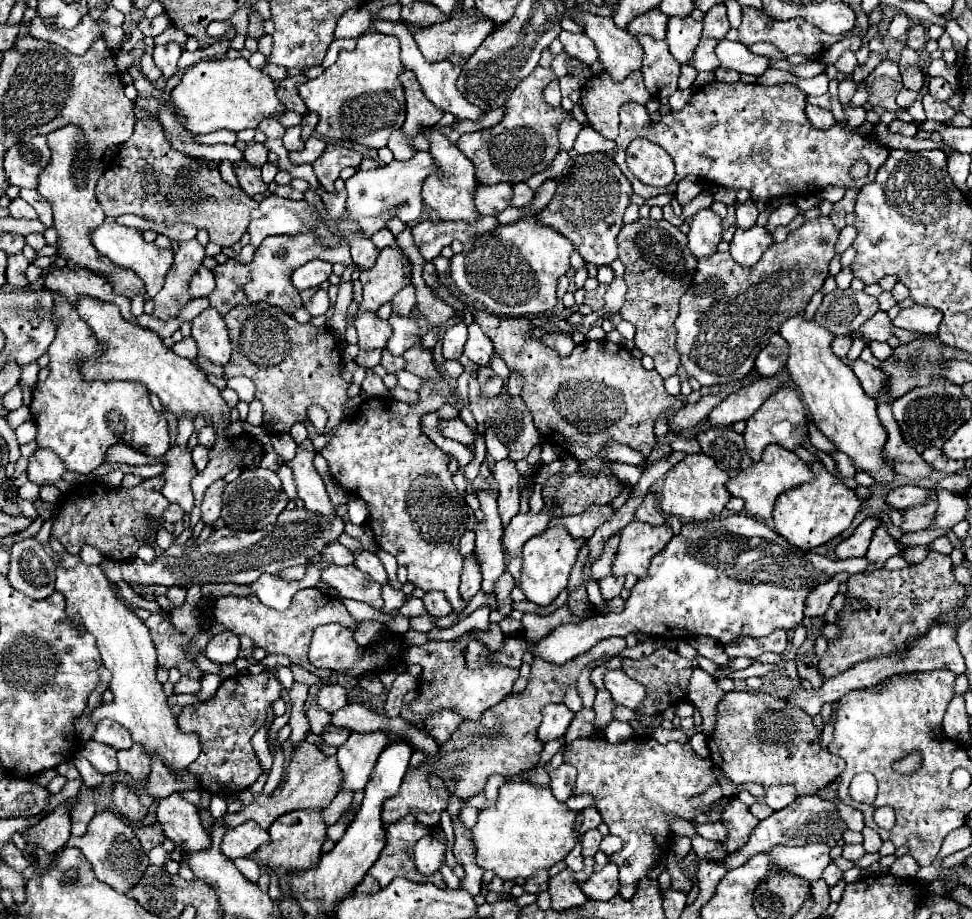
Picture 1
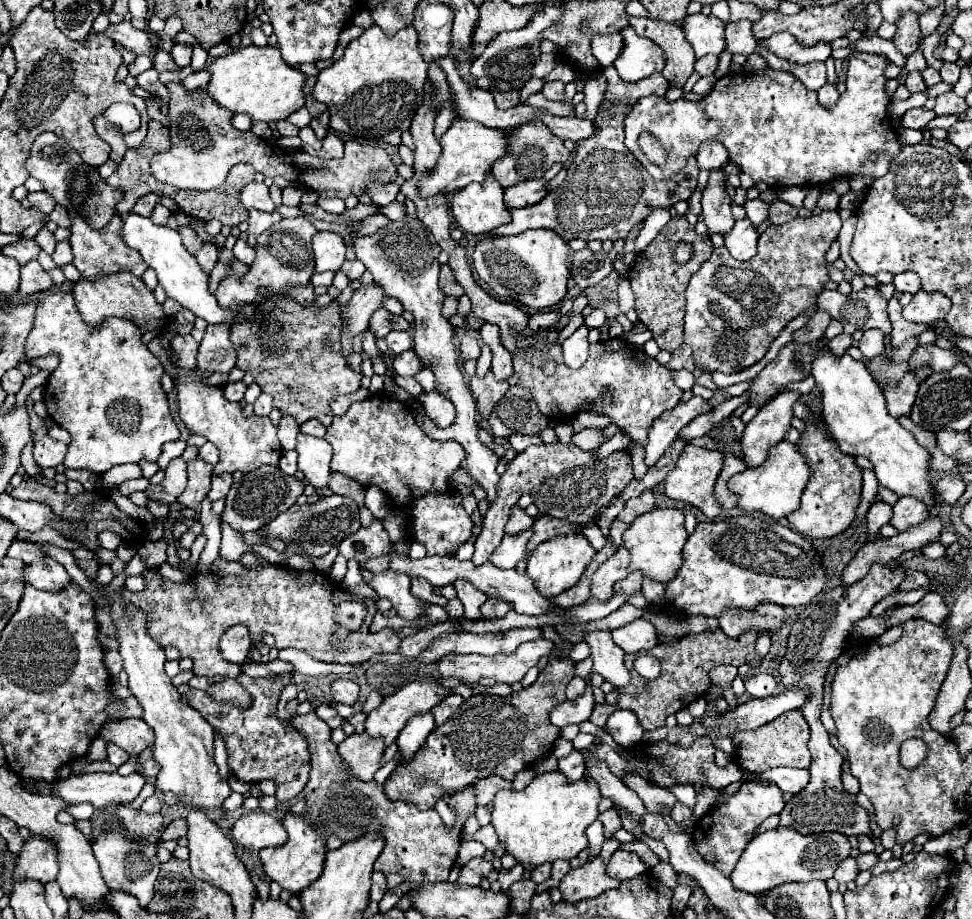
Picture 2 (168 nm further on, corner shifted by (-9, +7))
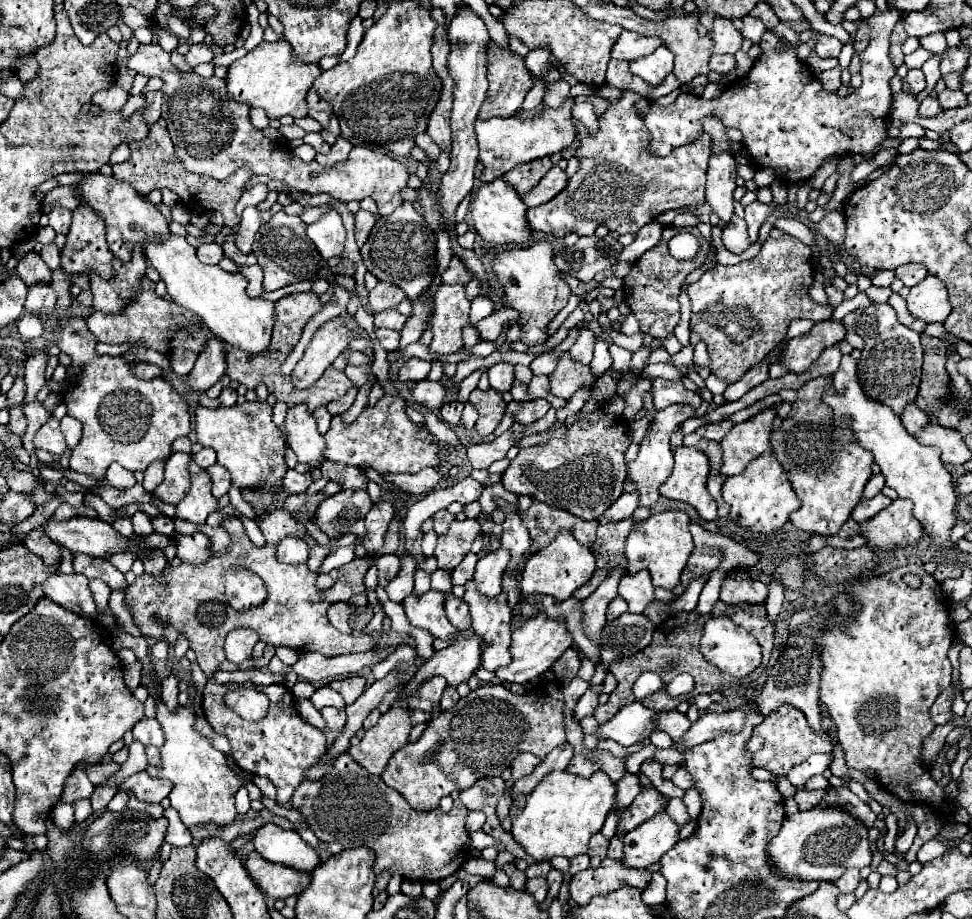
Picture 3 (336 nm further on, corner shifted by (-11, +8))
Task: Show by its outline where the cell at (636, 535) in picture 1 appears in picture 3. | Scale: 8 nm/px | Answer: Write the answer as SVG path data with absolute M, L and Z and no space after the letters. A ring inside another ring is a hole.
M666 510L652 514L648 520L634 524L632 532L626 538L626 558L628 558L628 574L636 574L638 570L648 570L652 582L660 588L676 588L680 584L682 568L688 562L688 556L694 548L690 530L690 518L680 510Z

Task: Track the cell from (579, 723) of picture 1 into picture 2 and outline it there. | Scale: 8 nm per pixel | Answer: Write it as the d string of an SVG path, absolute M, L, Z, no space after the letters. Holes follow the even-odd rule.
M722 629L718 631L706 631L706 633L698 633L698 635L684 635L680 641L676 643L658 643L656 647L650 649L650 655L654 655L656 659L660 659L660 665L662 665L662 671L660 671L660 677L654 679L654 681L646 681L642 679L632 663L634 659L638 657L638 653L630 653L626 655L626 667L632 675L628 687L624 689L618 689L618 705L596 705L592 715L590 715L590 721L598 727L604 727L606 725L606 719L612 711L616 709L630 709L638 715L638 719L642 721L642 727L644 729L656 729L656 727L664 727L664 721L668 715L688 707L694 699L706 695L706 691L710 689L710 681L708 681L708 673L710 669L714 669L716 665L722 665L722 663L730 663L730 665L742 665L742 663L750 663L750 665L760 665L760 657L754 649L756 645L756 637L758 633L756 631L748 631L740 637L728 637Z

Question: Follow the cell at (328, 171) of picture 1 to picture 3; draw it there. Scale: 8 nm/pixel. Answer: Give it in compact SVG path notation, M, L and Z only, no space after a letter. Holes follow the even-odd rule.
M152 42L138 46L136 54L128 60L128 68L134 72L142 72L148 78L158 76L164 80L162 92L166 96L166 102L162 104L162 118L168 124L176 158L188 172L224 180L240 166L248 166L254 174L266 174L272 180L282 180L290 190L306 194L326 192L342 202L362 200L370 196L378 204L382 216L394 212L402 202L400 190L406 186L410 174L398 160L390 158L388 154L374 152L366 146L354 146L348 160L338 162L330 168L320 166L316 160L312 160L312 166L306 166L306 162L300 160L289 147L271 141L250 124L250 108L246 108L246 104L234 104L234 100L230 100L224 80L216 76L204 78L196 72L178 72L170 62L170 54Z

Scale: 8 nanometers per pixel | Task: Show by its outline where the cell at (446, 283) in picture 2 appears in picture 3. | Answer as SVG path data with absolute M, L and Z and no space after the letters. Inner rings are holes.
M452 258L448 270L442 274L444 284L462 284L462 286L466 286L470 280L472 280L470 272L466 272L466 268L462 268L462 262L458 258Z

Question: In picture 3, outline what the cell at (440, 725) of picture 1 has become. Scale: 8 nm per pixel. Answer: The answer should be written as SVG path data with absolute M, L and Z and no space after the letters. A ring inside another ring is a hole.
M446 688L444 690L444 694L442 694L442 702L440 702L440 710L442 712L446 712L446 710L450 710L456 702L460 700L460 696L458 696L458 692L456 692L456 688Z

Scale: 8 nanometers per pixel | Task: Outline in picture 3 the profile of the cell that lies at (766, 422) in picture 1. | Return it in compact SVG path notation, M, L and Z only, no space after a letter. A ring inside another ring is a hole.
M766 408L760 414L752 416L750 420L736 424L720 442L724 464L722 474L734 476L746 470L746 466L758 458L760 454L768 452L770 446L770 434L772 434L772 422L776 418L776 408Z

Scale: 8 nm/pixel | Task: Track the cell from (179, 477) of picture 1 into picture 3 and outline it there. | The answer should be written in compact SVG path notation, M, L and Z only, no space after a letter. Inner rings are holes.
M202 470L198 474L192 474L190 492L178 502L176 516L202 526L206 522L208 514L218 510L216 498L212 496L210 490L212 490L212 480L206 474L206 470Z

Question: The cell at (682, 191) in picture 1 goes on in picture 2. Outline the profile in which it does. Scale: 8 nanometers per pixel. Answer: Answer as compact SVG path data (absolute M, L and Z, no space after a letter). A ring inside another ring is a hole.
M708 139L700 145L696 159L700 163L700 169L720 169L728 163L728 151L718 139Z

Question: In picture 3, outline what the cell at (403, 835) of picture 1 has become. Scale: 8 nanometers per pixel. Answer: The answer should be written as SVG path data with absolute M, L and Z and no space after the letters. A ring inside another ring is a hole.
M348 752L332 760L332 770L318 780L304 780L294 796L292 808L302 812L308 826L320 842L340 842L344 848L368 846L376 854L376 874L388 870L406 880L438 882L454 874L464 862L472 858L470 834L466 830L468 808L460 798L454 800L450 812L442 808L418 812L382 782L372 776Z

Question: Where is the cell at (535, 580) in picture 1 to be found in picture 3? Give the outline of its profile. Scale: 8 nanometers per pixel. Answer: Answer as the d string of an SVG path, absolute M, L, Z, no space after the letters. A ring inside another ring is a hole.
M562 530L546 548L538 550L536 554L532 554L522 570L522 596L530 596L530 594L550 594L554 596L558 602L566 600L572 596L572 592L580 586L584 586L590 576L594 574L596 568L596 558L592 554L592 550L584 544L580 544L568 530Z

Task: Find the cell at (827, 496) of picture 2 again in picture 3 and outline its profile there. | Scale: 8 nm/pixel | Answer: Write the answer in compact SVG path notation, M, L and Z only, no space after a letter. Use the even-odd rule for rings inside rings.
M822 376L814 378L798 390L798 400L792 404L790 416L784 418L780 430L772 432L772 450L776 452L778 462L786 468L786 472L790 476L790 482L796 490L796 496L802 500L800 510L790 514L790 522L804 532L834 536L842 528L842 524L850 518L854 506L860 502L862 490L864 490L868 478L872 476L870 466L872 466L874 458L868 450L864 450L862 446L858 446L854 442L854 436L848 428L834 428L832 412L822 402L822 396L824 396L826 388L830 388L830 376L828 378L822 378Z

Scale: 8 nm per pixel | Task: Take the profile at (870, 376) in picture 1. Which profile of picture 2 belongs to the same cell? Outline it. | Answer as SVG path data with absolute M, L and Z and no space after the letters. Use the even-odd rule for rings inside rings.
M908 373L900 385L888 387L884 389L884 397L888 403L888 413L898 419L898 417L910 417L912 413L912 405L916 399L916 377L914 373Z

